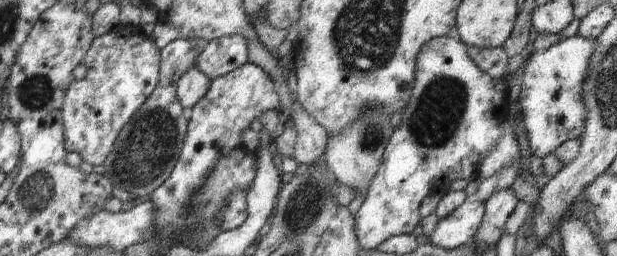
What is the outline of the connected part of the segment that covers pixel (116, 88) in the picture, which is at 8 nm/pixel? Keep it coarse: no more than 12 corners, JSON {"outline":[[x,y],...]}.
{"outline":[[140,26],[84,54],[62,104],[65,148],[96,167],[156,89]]}

